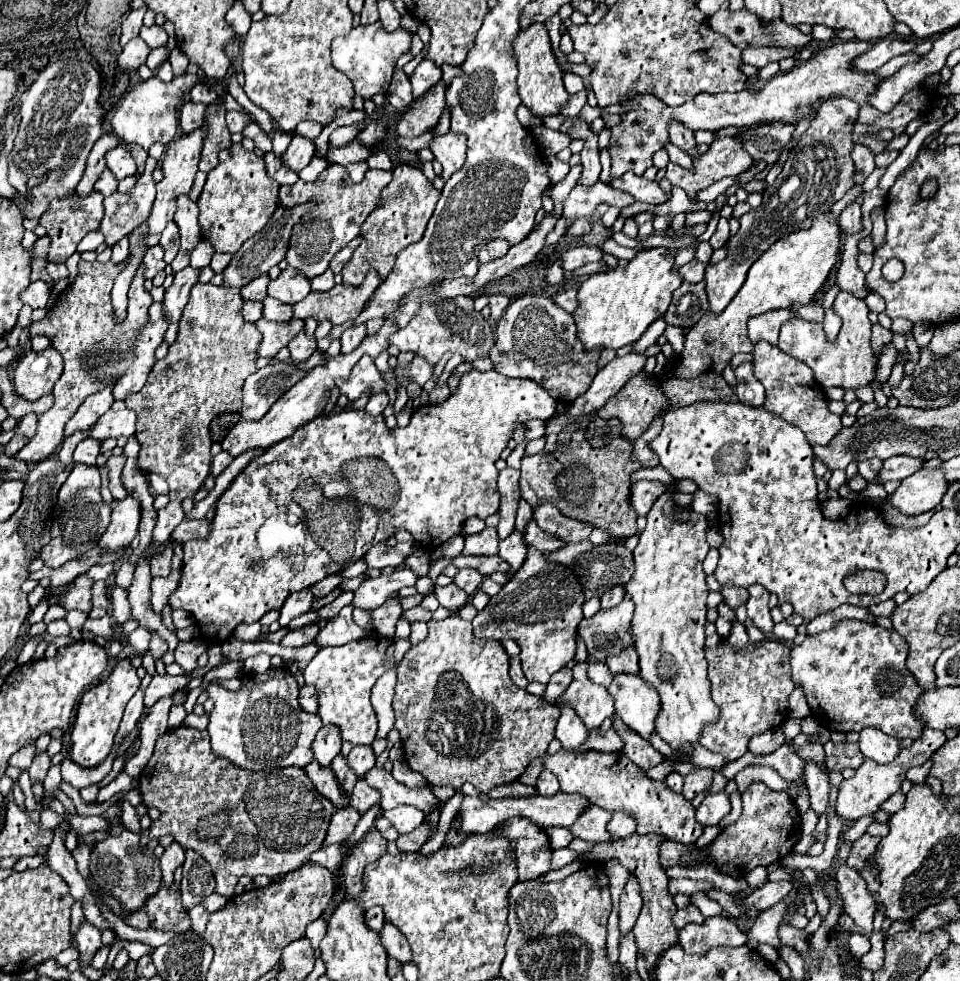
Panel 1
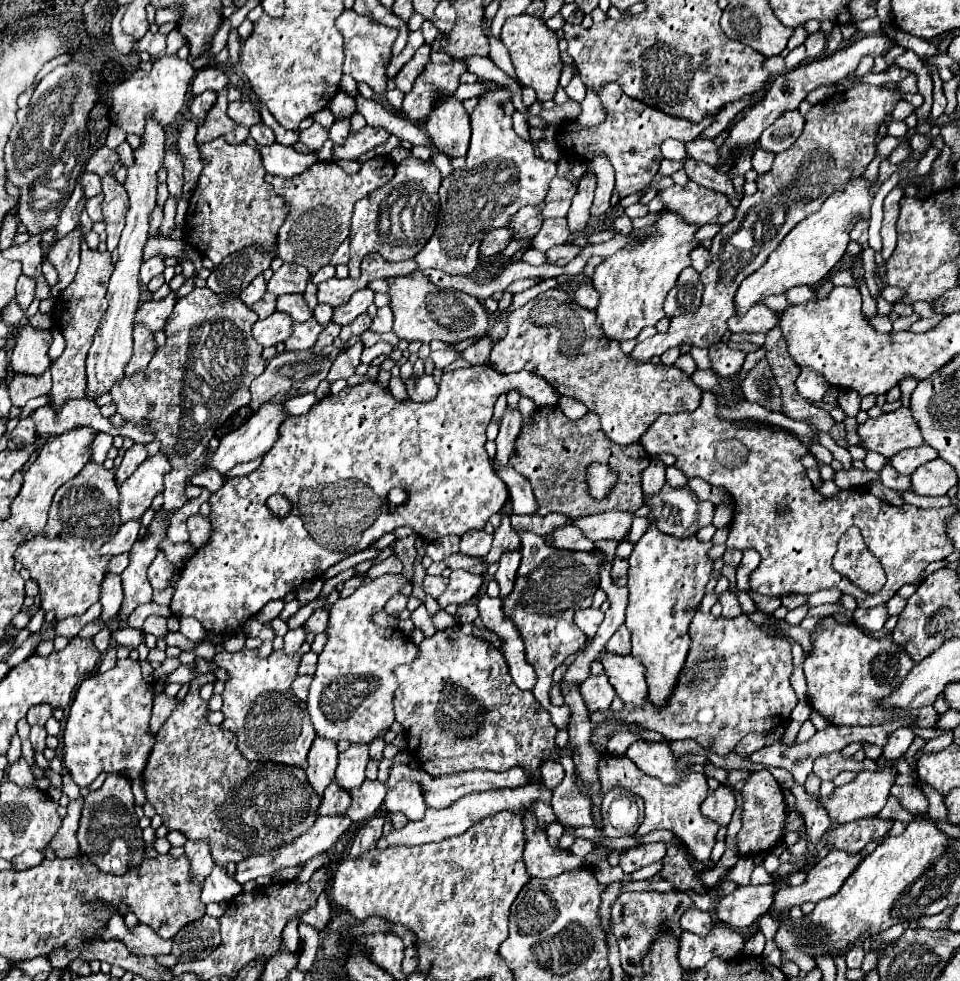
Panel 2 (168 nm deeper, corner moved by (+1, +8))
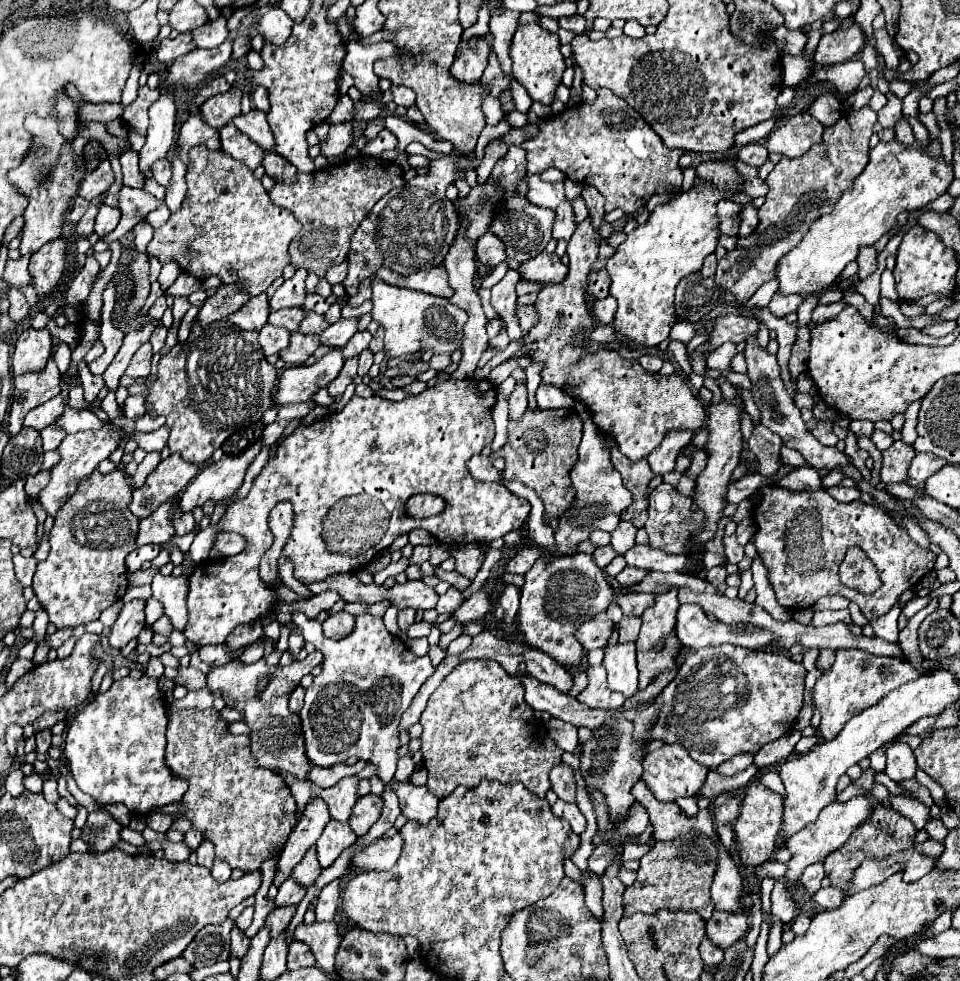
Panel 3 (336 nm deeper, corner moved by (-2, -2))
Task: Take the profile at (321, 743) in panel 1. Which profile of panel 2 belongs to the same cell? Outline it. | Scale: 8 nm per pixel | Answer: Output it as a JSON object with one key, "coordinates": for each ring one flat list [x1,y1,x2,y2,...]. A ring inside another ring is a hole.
{"coordinates":[[315,737,311,749,309,749,309,767,305,769,307,779,315,787,319,795,323,795,323,789,333,781,335,767,337,767,337,743,335,741,323,741,321,737]]}

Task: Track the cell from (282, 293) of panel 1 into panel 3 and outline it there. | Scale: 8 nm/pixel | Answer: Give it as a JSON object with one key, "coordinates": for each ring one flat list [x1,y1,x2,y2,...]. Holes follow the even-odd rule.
{"coordinates":[[298,269,296,275,292,279,286,279,276,293,270,299,270,307,272,309,284,309,284,307,302,307,304,305,304,297,306,297,306,289,304,289,304,279,306,279,308,271]]}

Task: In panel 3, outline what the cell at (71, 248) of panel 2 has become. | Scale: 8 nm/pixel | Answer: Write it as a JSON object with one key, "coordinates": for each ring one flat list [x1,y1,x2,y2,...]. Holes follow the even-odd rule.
{"coordinates":[[98,197,98,199,94,199,94,201,90,203,88,211,86,211,84,217,80,219,80,223,76,225,76,231,78,231,80,237,88,237,88,235,94,231,94,219,96,219,96,213,98,213,98,209,100,209,102,205,104,205,104,199,102,199,102,197]]}

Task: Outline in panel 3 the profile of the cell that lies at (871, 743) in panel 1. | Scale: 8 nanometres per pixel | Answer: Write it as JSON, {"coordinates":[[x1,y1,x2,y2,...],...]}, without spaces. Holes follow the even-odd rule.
{"coordinates":[[894,743,892,747,886,749,888,755,888,763,886,763,886,775,900,783,906,779,914,779,916,777,916,759,912,749,906,743]]}

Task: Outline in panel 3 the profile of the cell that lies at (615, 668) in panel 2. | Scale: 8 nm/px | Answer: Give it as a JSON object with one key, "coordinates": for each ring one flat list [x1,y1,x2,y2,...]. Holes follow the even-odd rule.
{"coordinates":[[634,643,606,645,602,665,608,671,608,687,632,697,638,691,638,669,636,669,636,647]]}

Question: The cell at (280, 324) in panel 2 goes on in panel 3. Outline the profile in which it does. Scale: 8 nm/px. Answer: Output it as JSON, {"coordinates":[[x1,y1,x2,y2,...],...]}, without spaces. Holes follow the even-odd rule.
{"coordinates":[[268,323,262,327,260,337,258,337,260,347,262,347,262,351,264,351,266,357,272,355,272,353,280,353,282,349,286,349,288,343,290,343,288,339,290,339,290,333,288,331,284,331,282,327,268,325]]}

